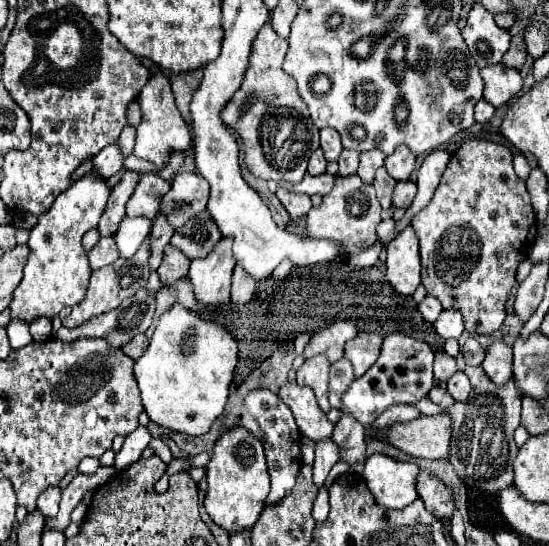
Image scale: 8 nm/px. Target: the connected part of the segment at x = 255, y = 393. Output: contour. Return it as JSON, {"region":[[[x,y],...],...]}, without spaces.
{"region":[[[256,388],[252,392],[246,394],[244,398],[244,406],[240,412],[240,426],[246,428],[250,434],[258,436],[264,444],[264,454],[266,454],[266,462],[268,462],[268,474],[272,480],[272,490],[268,494],[268,504],[276,504],[280,502],[286,494],[290,494],[290,490],[294,488],[298,470],[300,470],[300,430],[290,414],[290,408],[270,390],[262,390]]]}

